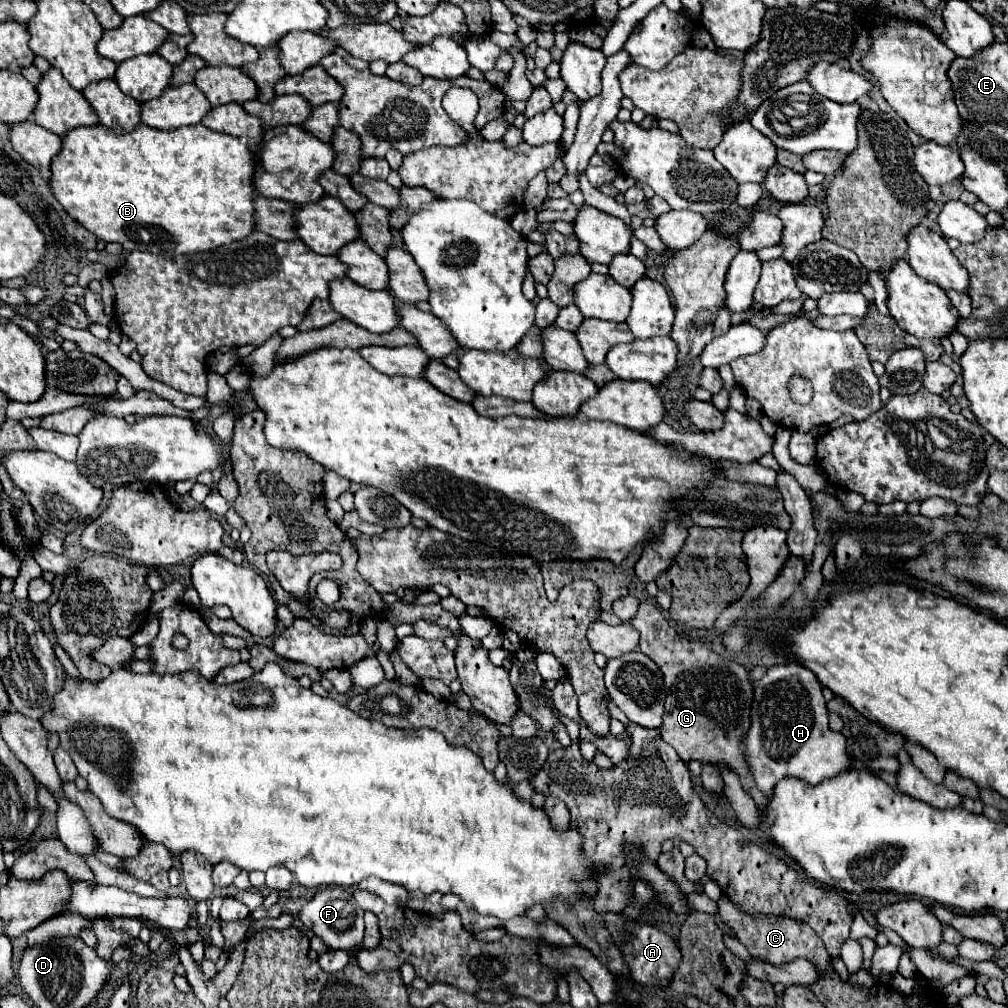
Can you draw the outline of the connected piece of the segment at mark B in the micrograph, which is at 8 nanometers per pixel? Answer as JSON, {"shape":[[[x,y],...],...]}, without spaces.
{"shape":[[[93,125],[93,127],[77,127],[71,129],[65,137],[63,137],[63,149],[61,153],[53,159],[51,165],[51,191],[55,195],[55,199],[63,205],[63,209],[75,219],[79,221],[87,231],[91,231],[97,239],[101,241],[117,241],[123,245],[123,249],[127,251],[151,251],[157,255],[169,255],[169,257],[177,257],[177,255],[189,255],[189,253],[205,253],[205,251],[217,251],[219,247],[229,247],[235,241],[245,239],[249,233],[255,231],[255,209],[253,209],[253,201],[257,197],[257,189],[253,185],[253,173],[257,169],[257,163],[253,159],[253,151],[247,147],[247,141],[243,141],[241,137],[233,137],[227,133],[219,133],[213,131],[205,125],[193,125],[193,127],[181,127],[181,129],[173,129],[173,131],[159,131],[147,125],[137,125],[137,129],[133,129],[131,133],[123,133],[123,131],[115,131],[103,125]]]}

